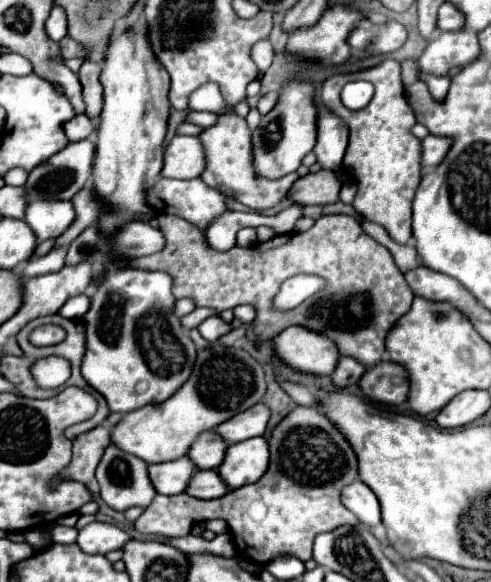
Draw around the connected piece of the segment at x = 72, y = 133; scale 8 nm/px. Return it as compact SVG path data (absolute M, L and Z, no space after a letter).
M75 115L73 121L65 123L65 135L69 137L69 141L81 141L87 139L89 135L93 135L95 125L87 115Z

